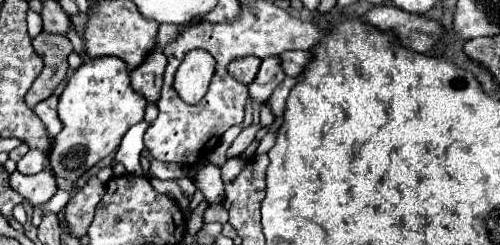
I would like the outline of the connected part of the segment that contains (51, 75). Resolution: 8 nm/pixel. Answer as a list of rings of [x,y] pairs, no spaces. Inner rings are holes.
[[[41,31],[33,39],[33,47],[35,47],[37,55],[45,61],[45,67],[43,67],[41,75],[35,79],[29,93],[25,95],[25,103],[31,109],[39,101],[47,99],[57,89],[57,85],[65,79],[67,67],[69,67],[67,55],[73,51],[71,41],[61,41],[59,35],[47,35],[45,31]]]

